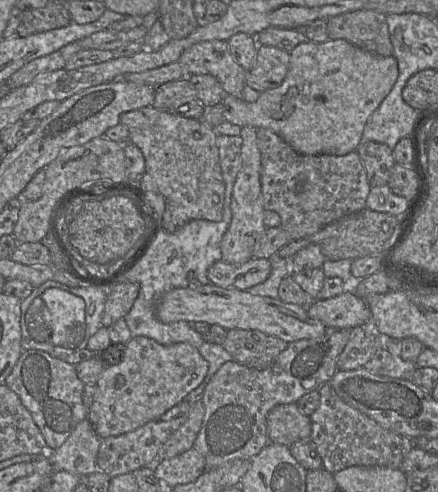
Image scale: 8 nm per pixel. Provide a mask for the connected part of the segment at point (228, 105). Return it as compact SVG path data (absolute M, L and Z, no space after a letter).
M329 39L321 43L307 41L290 52L289 70L283 82L262 92L257 101L250 103L225 94L221 101L223 116L226 121L240 127L269 128L302 155L344 156L356 151L368 118L390 93L398 72L394 56L380 56L343 39Z

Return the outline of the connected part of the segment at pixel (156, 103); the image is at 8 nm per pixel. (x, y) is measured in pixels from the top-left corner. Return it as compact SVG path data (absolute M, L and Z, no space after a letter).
M188 78L170 81L157 87L152 106L191 119L202 119L205 112L205 107L198 100Z

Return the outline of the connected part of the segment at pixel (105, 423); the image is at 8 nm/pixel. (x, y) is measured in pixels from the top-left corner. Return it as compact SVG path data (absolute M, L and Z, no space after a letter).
M145 336L132 337L126 343L122 362L115 366L105 366L100 375L97 381L97 398L89 409L88 420L100 439L131 432L184 401L186 396L203 382L208 369L208 362L188 343L162 345Z

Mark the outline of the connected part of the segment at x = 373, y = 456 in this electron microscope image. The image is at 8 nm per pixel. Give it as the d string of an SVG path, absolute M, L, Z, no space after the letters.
M330 383L318 389L320 405L309 417L311 437L323 462L323 468L334 474L350 466L385 466L400 469L403 460L401 435L382 428L377 422L346 404Z

